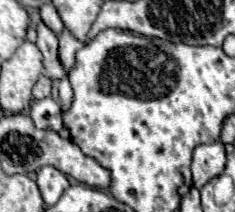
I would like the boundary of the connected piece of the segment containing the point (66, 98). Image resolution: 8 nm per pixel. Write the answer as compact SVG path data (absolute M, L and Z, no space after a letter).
M64 77L64 79L58 83L58 87L60 87L60 105L62 105L64 109L68 109L70 101L72 101L72 87L70 87L70 81Z

